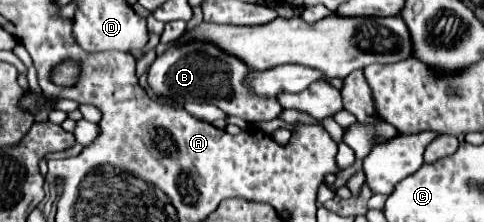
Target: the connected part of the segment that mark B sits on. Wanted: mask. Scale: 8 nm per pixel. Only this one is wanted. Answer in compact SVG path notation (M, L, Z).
M188 43L182 47L168 49L166 53L156 57L156 61L150 65L150 71L148 71L148 85L156 97L168 99L176 105L184 105L190 101L214 103L224 113L238 115L248 123L268 121L268 119L278 117L282 107L278 105L278 101L274 97L268 97L268 99L256 97L244 85L244 77L248 71L250 69L242 61L222 53L214 45Z

